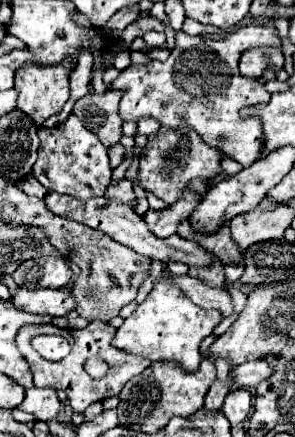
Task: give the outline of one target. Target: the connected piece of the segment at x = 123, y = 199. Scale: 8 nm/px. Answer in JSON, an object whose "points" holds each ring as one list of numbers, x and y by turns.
{"points":[[121,179,119,183,109,185,107,191,105,191,105,197,113,199,113,201,119,201,119,203,131,203,133,197,135,197,131,181,129,179]]}

